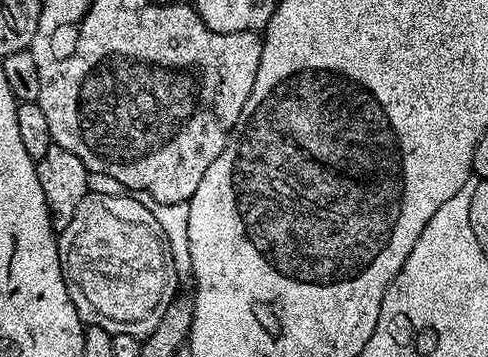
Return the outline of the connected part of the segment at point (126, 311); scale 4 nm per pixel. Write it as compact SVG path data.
M87 193L70 219L70 227L59 230L58 255L66 291L80 312L85 326L97 325L108 333L148 337L162 323L166 307L176 296L178 282L172 272L172 252L162 227L136 195Z

